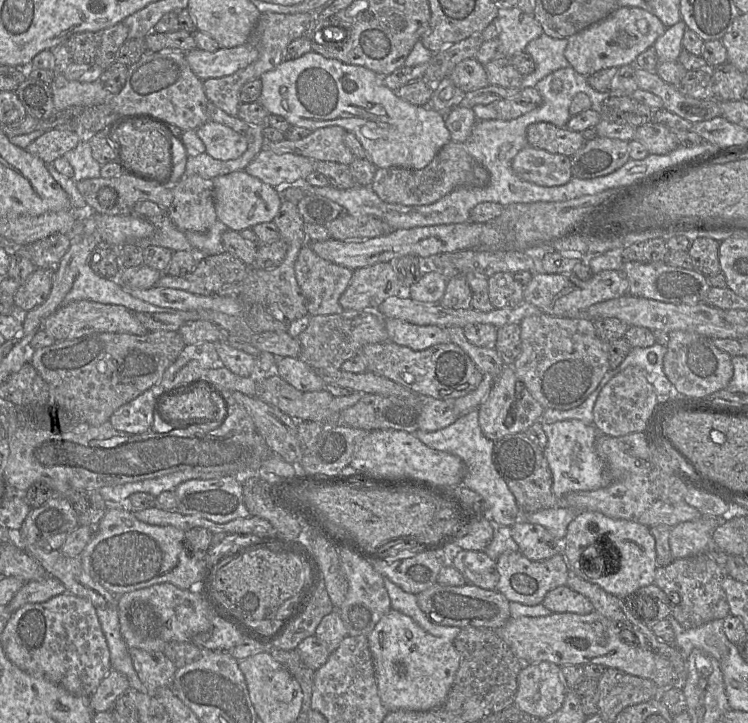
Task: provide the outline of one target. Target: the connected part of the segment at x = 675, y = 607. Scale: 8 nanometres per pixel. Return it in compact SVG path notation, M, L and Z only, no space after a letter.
M707 553L694 557L675 559L670 565L658 567L656 584L666 595L671 615L685 629L700 627L713 620L723 620L730 614L725 591L722 588L724 568Z

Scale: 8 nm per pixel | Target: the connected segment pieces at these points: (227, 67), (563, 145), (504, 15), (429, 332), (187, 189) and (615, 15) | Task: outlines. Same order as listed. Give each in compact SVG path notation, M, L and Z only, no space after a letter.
M248 42L233 48L209 52L195 48L185 52L192 72L202 81L234 74L258 58L258 51Z
M548 122L530 124L526 130L526 137L530 146L569 157L586 143L580 132Z
M516 7L499 9L496 26L502 56L506 57L523 52L530 41L543 34L543 29L534 15L526 14Z
M394 318L385 319L385 325L388 341L409 347L414 351L451 342L447 328L434 325L420 326Z
M198 175L183 177L172 185L173 201L167 215L182 232L207 232L217 220L214 182Z
M619 7L605 19L567 38L564 55L578 73L589 76L601 69L634 64L637 56L652 47L666 27L654 14L639 7Z

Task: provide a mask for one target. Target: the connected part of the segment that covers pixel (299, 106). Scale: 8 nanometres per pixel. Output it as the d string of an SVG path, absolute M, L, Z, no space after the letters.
M313 51L295 60L284 60L261 78L260 104L270 113L283 117L290 126L314 131L340 126L355 134L368 160L378 168L425 168L451 141L445 115L429 107L402 100L381 83L373 71L325 58Z

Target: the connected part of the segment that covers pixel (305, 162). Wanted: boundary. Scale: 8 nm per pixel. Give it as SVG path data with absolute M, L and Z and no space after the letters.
M264 147L244 170L265 184L281 189L305 180L314 171L314 161L294 154L277 154Z

